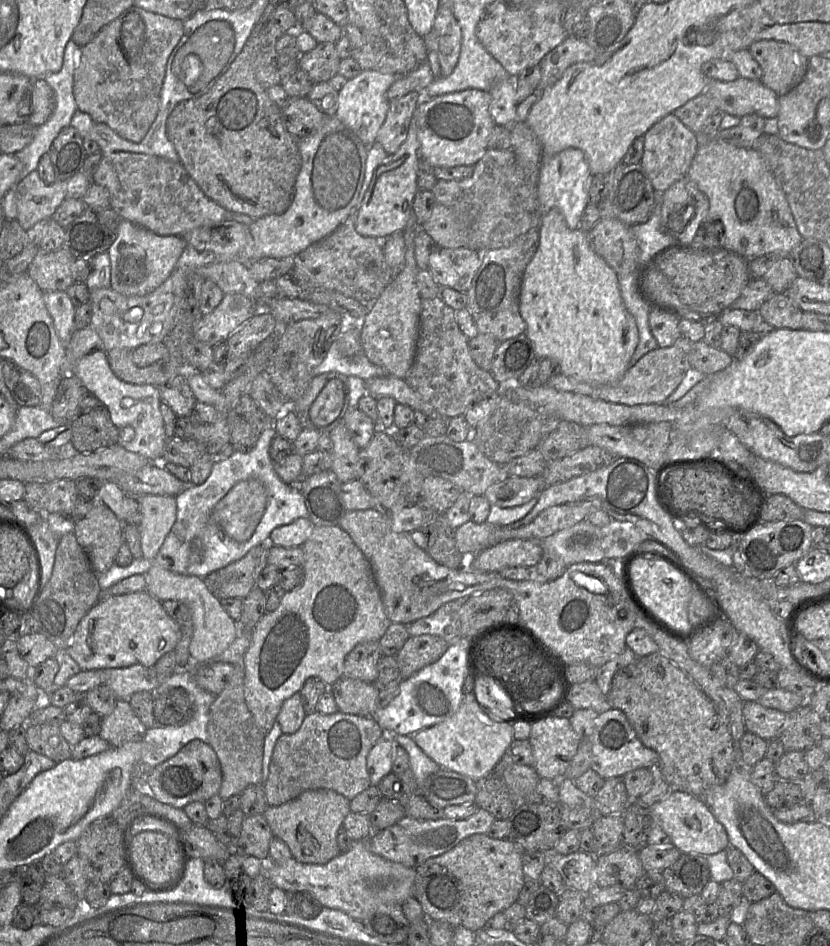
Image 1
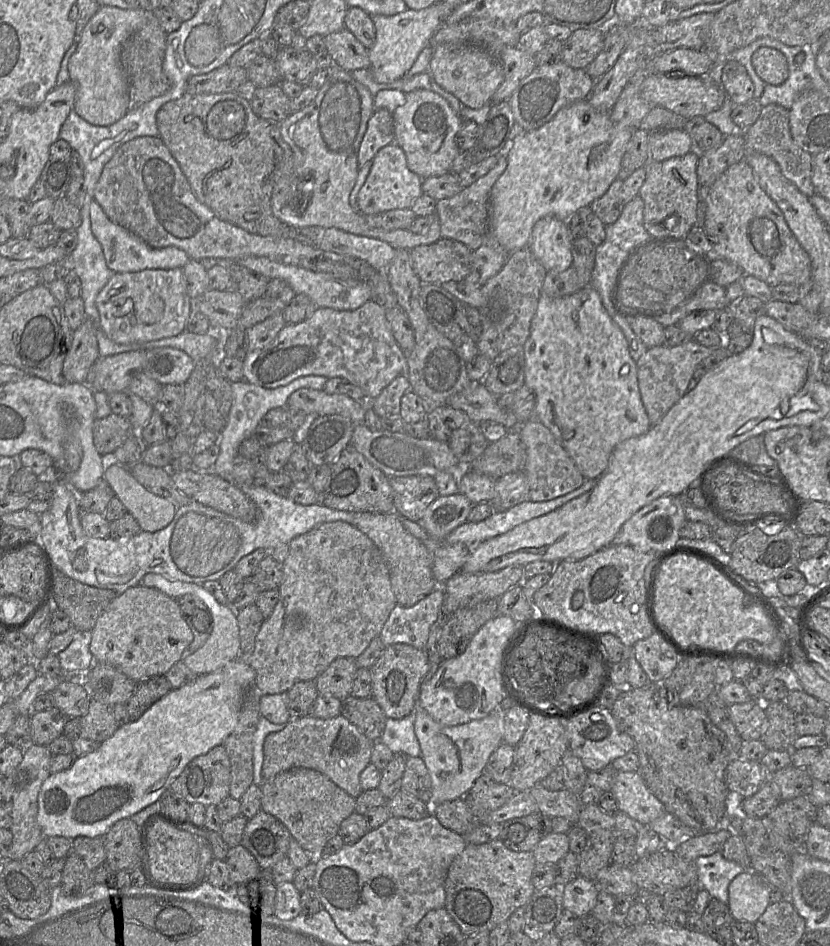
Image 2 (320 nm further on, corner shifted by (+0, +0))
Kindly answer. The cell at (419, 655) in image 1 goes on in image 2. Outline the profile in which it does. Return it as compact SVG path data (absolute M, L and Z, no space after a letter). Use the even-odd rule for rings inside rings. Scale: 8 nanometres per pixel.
M407 644L386 647L383 654L370 668L372 698L378 703L387 718L402 719L414 714L418 707L421 684L429 671L429 661L423 649Z

